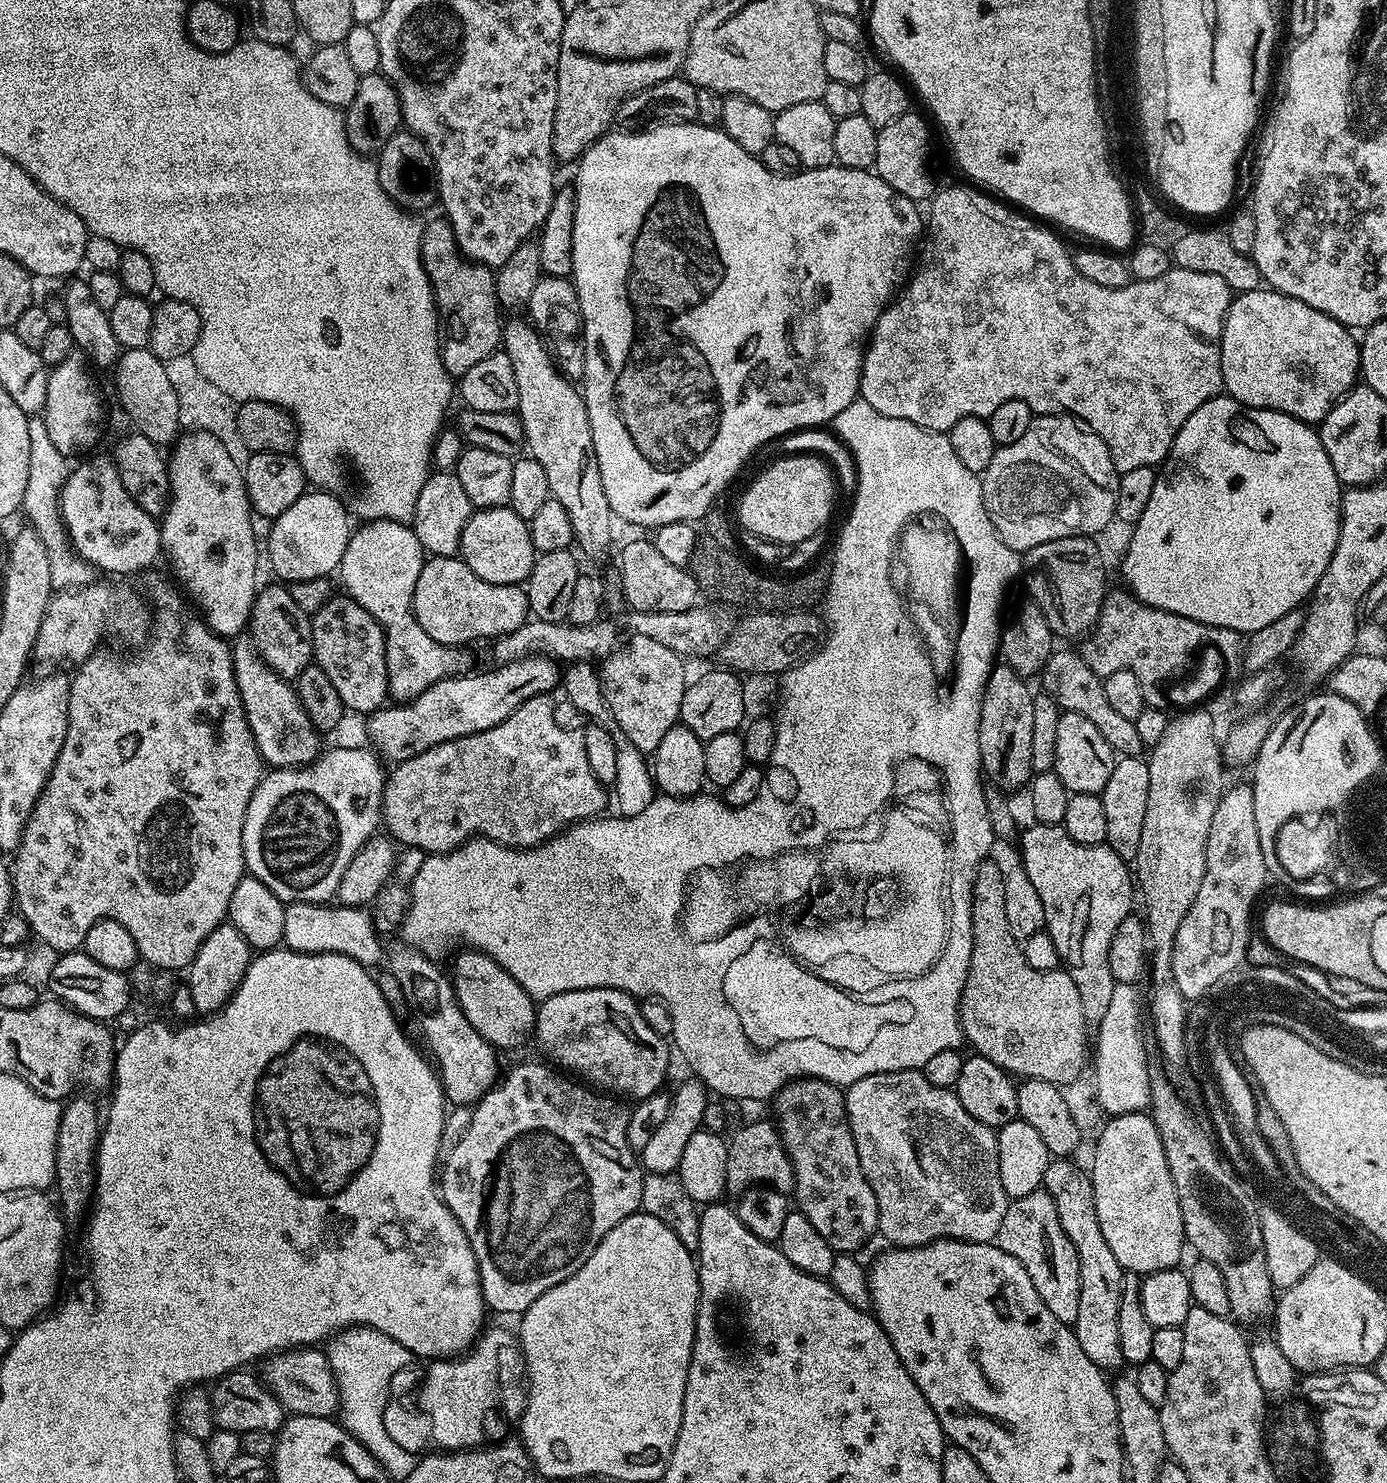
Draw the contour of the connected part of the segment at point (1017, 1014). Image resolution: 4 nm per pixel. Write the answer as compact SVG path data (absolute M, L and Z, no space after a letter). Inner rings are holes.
M987 859L980 865L976 881L974 882L974 894L972 895L972 921L974 922L974 954L970 954L970 970L966 974L966 986L962 990L960 999L960 1029L964 1031L964 1039L970 1045L971 1051L978 1056L986 1057L990 1062L998 1065L1003 1072L1007 1072L1016 1078L1027 1078L1029 1080L1045 1080L1057 1086L1072 1084L1080 1076L1080 1071L1084 1068L1084 1028L1086 1021L1082 1014L1082 998L1078 998L1078 986L1068 977L1067 971L1055 970L1043 972L1034 970L1029 962L1026 962L1021 941L1014 938L1010 932L1009 923L1006 922L1005 913L1005 887L1003 886L1002 871L992 859Z

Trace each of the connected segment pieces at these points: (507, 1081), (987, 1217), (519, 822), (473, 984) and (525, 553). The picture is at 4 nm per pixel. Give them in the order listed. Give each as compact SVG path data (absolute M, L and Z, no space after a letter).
M547 1063L544 1064L520 1064L509 1072L507 1069L499 1077L498 1083L481 1100L476 1101L471 1109L472 1117L469 1118L460 1141L449 1150L448 1157L446 1152L438 1172L438 1195L451 1210L452 1216L458 1218L462 1230L466 1230L466 1238L474 1250L478 1266L484 1303L491 1311L493 1308L496 1312L524 1313L530 1302L534 1302L534 1298L546 1294L550 1286L558 1286L558 1282L570 1278L570 1274L574 1274L574 1270L578 1270L578 1266L582 1266L582 1262L586 1262L586 1258L594 1254L598 1242L602 1242L602 1238L606 1238L606 1234L610 1234L610 1230L614 1230L614 1226L618 1226L622 1218L630 1218L635 1212L641 1211L642 1186L646 1173L637 1153L628 1146L626 1130L629 1113L626 1108L624 1112L623 1106L620 1105L623 1103L569 1078L563 1071Z
M913 1070L910 1072L883 1072L882 1074L870 1074L866 1078L858 1078L858 1082L847 1085L844 1092L844 1105L846 1106L846 1114L848 1115L848 1129L854 1134L854 1146L858 1150L858 1162L862 1166L862 1174L866 1174L866 1182L870 1182L870 1190L874 1190L874 1198L878 1198L878 1222L880 1223L878 1232L882 1237L885 1236L889 1241L889 1245L897 1248L917 1248L923 1244L933 1244L936 1240L965 1240L966 1242L974 1242L975 1244L987 1244L995 1241L998 1230L1002 1226L1002 1218L1006 1218L1006 1210L1010 1203L1010 1197L1006 1194L1006 1190L1002 1190L1002 1178L998 1178L998 1142L996 1141L996 1132L982 1122L978 1122L978 1118L974 1118L974 1114L969 1114L966 1106L962 1106L962 1102L958 1102L955 1091L942 1086L933 1086L930 1082L926 1082L923 1071Z
M548 694L530 698L526 702L522 702L522 706L518 706L518 710L514 710L514 714L510 714L510 718L506 718L506 722L498 722L498 726L490 726L490 730L482 730L478 734L470 734L462 738L454 738L450 742L442 742L438 746L428 748L414 758L403 760L401 764L395 765L387 773L384 782L384 797L380 807L383 827L385 829L388 827L386 829L387 835L397 845L409 844L412 848L421 848L421 853L424 854L452 852L473 838L493 840L499 844L505 844L507 848L537 848L572 824L579 824L582 820L599 817L607 809L604 808L607 804L609 807L609 793L608 796L604 793L607 792L605 785L600 784L598 778L594 778L594 770L590 770L590 762L586 758L583 731L571 732L570 729L563 728L556 721L556 704L551 700L552 698Z
M464 950L450 968L452 988L456 991L456 1000L462 1006L466 1018L470 1018L470 1026L486 1038L497 1050L503 1048L520 1048L527 1040L531 1041L536 1035L537 1001L519 982L494 958L484 952Z
M505 506L473 511L470 522L466 522L466 530L462 530L458 555L478 578L486 578L486 582L523 585L538 553L530 538L528 521L518 518L512 508Z

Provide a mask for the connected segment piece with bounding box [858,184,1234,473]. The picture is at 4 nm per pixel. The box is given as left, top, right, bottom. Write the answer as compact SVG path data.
M956 184L953 188L942 189L941 192L939 189L939 191L931 197L930 203L927 205L927 207L929 206L928 212L926 208L926 239L922 244L922 255L915 265L906 287L899 293L898 298L893 300L892 303L885 308L883 314L876 319L876 325L872 327L872 331L866 341L866 347L863 349L864 363L860 365L859 399L870 402L870 406L874 406L874 410L878 410L878 414L886 414L886 418L902 418L906 422L914 422L914 426L922 426L931 432L942 432L945 434L951 430L954 422L962 422L962 418L966 418L967 416L986 418L990 414L994 414L994 410L998 410L998 406L1002 406L1002 402L1021 400L1022 402L1026 402L1026 406L1030 406L1030 410L1034 414L1041 416L1063 416L1067 414L1079 421L1089 432L1098 434L1098 438L1102 438L1102 442L1106 442L1106 446L1110 450L1110 458L1114 462L1116 471L1119 473L1163 464L1164 459L1168 456L1168 451L1172 448L1172 440L1178 434L1181 426L1186 422L1186 418L1190 418L1190 414L1194 414L1194 410L1198 410L1198 406L1202 406L1202 402L1213 400L1216 396L1221 395L1224 379L1222 378L1222 362L1220 361L1220 339L1222 338L1222 330L1224 329L1224 316L1227 314L1228 307L1232 305L1234 299L1232 289L1226 286L1226 282L1222 282L1222 278L1218 278L1218 274L1202 274L1198 270L1186 270L1185 268L1175 266L1169 268L1168 272L1161 274L1159 278L1132 280L1129 284L1121 288L1098 286L1098 282L1090 282L1090 278L1082 278L1082 274L1078 274L1073 253L1071 251L1068 253L1067 246L1051 232L1051 230L1053 231L1051 227L1045 226L1043 223L1037 222L1035 219L1029 218L1019 211L1013 210L1007 203L993 198L987 191L981 190L979 187L968 187L972 188L963 188L962 185Z

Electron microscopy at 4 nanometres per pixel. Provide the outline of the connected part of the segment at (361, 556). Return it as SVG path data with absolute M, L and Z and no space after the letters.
M378 519L367 521L359 526L347 542L346 551L338 569L338 577L340 576L344 586L343 591L383 626L389 697L395 703L408 703L434 682L467 671L468 658L457 647L434 642L434 638L431 638L426 630L422 630L416 615L413 614L414 589L417 586L418 576L422 572L426 553L411 525L403 521Z

